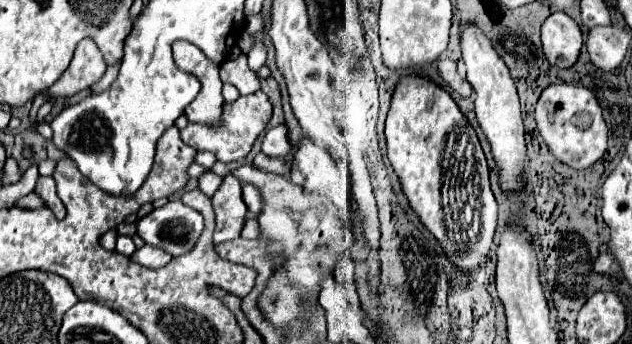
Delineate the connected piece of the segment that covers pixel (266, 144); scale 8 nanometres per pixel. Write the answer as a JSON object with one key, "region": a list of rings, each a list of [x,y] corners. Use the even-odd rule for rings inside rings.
{"region":[[[278,125],[278,127],[272,127],[266,135],[264,135],[264,141],[262,141],[262,153],[268,155],[268,157],[282,157],[290,151],[290,145],[288,145],[288,139],[286,139],[286,125]]]}

